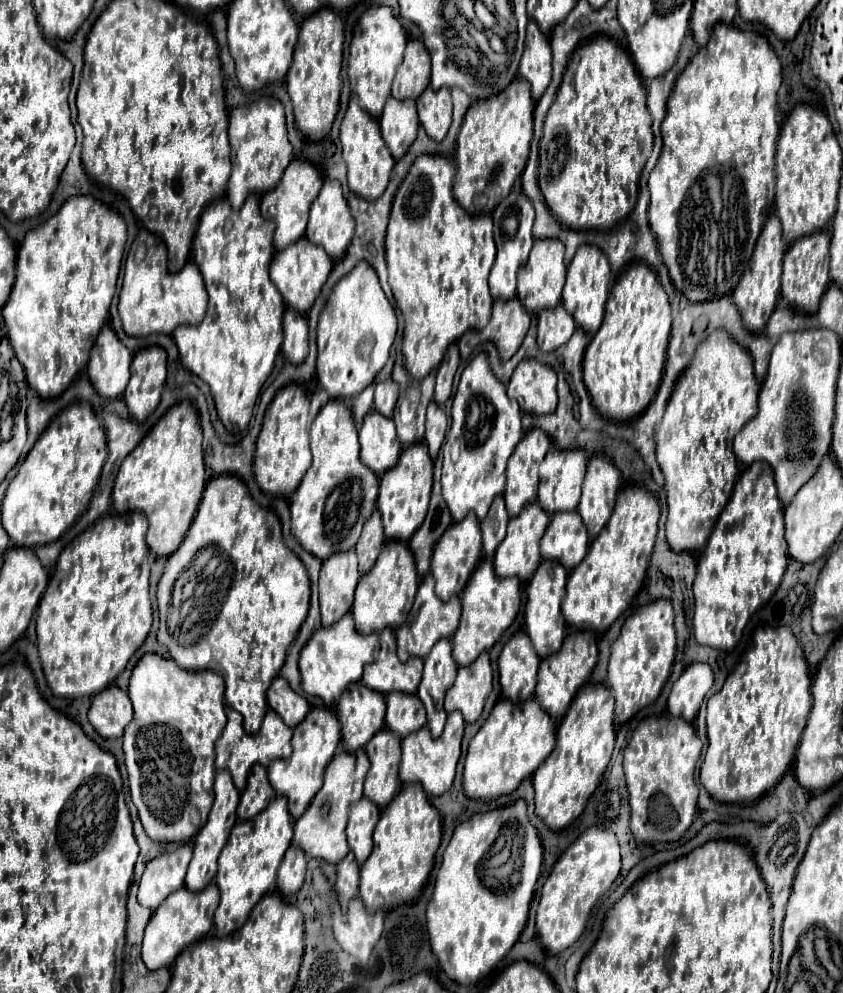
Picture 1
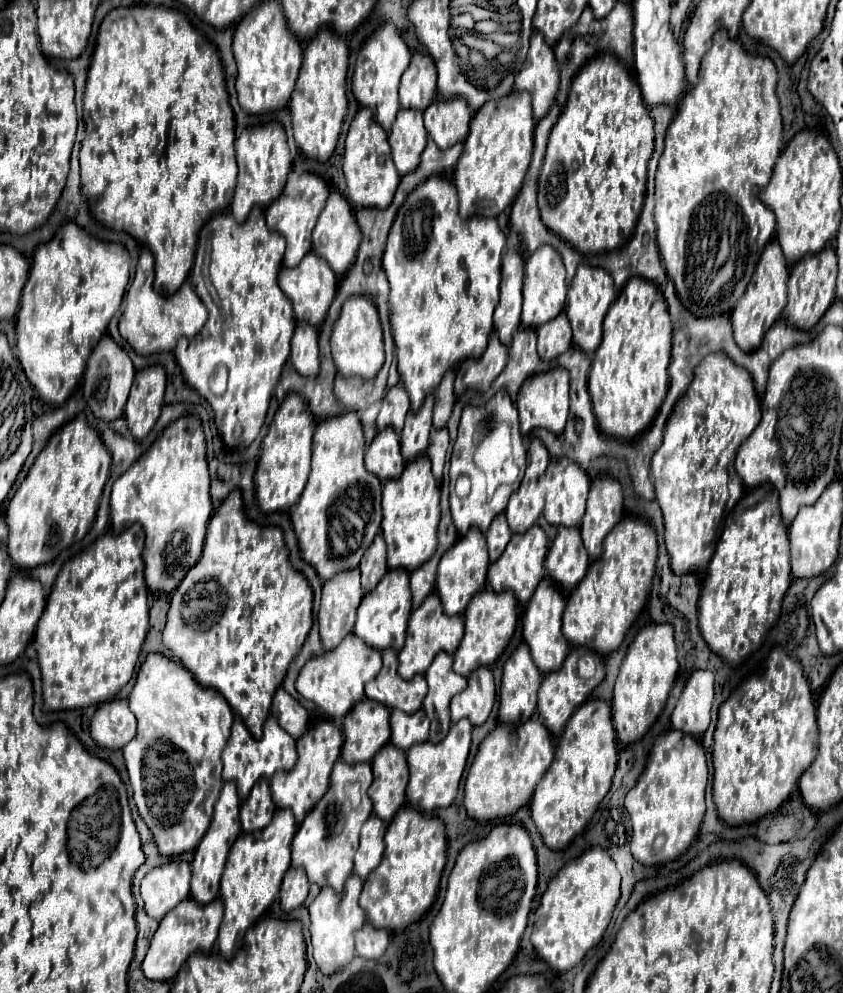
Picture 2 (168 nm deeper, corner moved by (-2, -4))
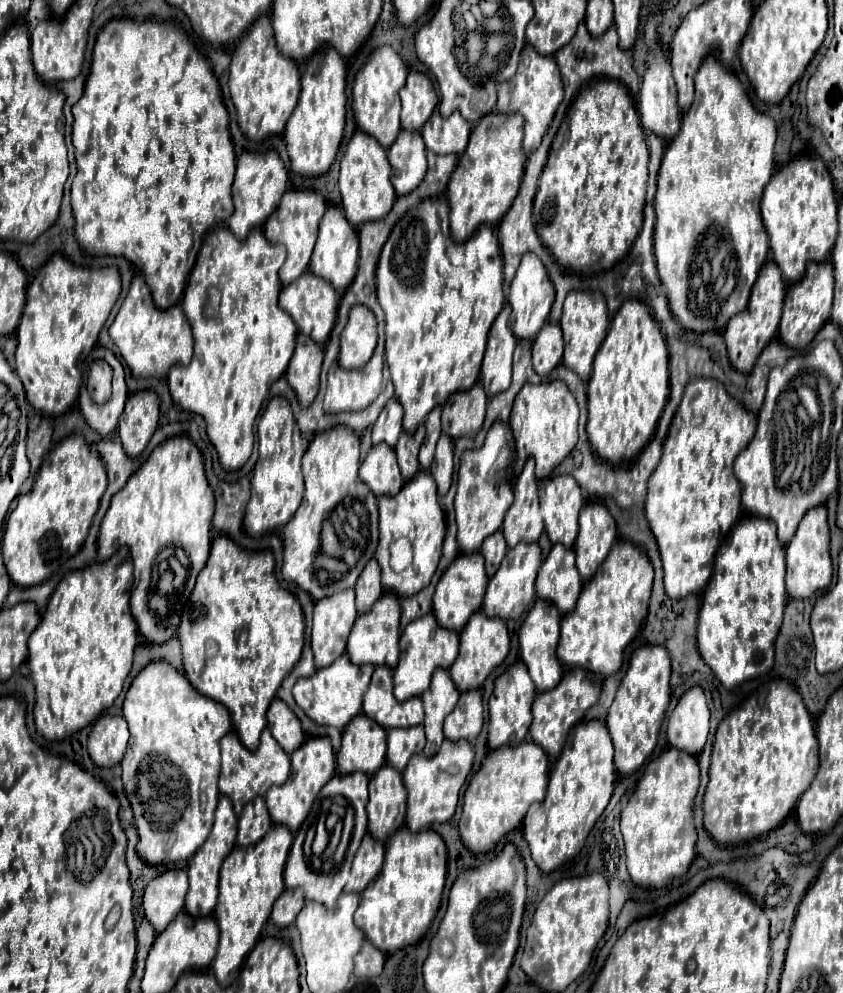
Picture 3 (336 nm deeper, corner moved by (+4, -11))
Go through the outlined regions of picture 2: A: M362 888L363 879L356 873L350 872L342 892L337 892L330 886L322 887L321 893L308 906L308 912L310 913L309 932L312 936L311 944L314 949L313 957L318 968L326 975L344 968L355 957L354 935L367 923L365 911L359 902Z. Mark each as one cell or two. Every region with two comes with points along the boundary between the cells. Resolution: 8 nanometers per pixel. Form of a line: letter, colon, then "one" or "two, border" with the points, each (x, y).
A: one

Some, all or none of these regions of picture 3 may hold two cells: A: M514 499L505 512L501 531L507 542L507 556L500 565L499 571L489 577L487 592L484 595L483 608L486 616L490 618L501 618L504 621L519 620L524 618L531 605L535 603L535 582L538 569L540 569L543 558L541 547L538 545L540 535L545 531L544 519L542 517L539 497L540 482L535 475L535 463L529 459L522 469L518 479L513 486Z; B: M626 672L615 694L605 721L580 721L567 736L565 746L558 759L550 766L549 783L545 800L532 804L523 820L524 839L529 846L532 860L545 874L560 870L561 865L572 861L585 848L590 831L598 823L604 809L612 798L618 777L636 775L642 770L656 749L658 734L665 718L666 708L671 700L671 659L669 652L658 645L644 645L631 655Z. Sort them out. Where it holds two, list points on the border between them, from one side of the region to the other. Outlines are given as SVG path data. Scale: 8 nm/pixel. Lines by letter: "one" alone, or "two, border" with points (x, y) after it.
A: two, border (537, 542), (519, 542), (509, 549)
B: two, border (605, 721), (605, 727), (613, 745), (613, 766), (618, 776)

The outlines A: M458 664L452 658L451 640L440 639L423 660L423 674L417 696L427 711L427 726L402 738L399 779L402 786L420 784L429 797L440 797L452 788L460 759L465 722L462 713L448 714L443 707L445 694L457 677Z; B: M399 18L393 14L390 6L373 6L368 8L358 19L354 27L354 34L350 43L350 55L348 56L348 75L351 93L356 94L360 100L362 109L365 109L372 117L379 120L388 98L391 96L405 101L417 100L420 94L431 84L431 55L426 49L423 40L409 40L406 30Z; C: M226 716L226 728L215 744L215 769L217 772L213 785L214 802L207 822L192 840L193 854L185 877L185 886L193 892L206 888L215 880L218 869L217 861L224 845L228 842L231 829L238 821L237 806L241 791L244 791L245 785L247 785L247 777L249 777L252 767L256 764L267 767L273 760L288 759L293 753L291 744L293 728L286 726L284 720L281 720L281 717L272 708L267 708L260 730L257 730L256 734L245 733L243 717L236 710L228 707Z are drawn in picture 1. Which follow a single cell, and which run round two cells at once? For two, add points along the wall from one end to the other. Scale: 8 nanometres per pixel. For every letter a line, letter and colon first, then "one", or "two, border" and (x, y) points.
A: two, border (448, 714), (441, 733), (436, 737), (429, 732), (427, 726)
B: two, border (409, 40), (405, 44), (403, 58), (393, 76), (390, 88), (391, 95)
C: two, border (217, 771), (224, 768), (230, 774), (234, 786), (240, 792)

